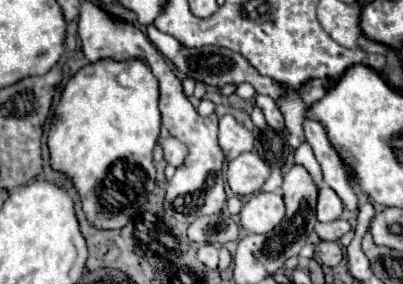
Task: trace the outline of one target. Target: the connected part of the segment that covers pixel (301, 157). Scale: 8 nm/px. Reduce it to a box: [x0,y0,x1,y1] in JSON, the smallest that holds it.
[294,142,322,184]

